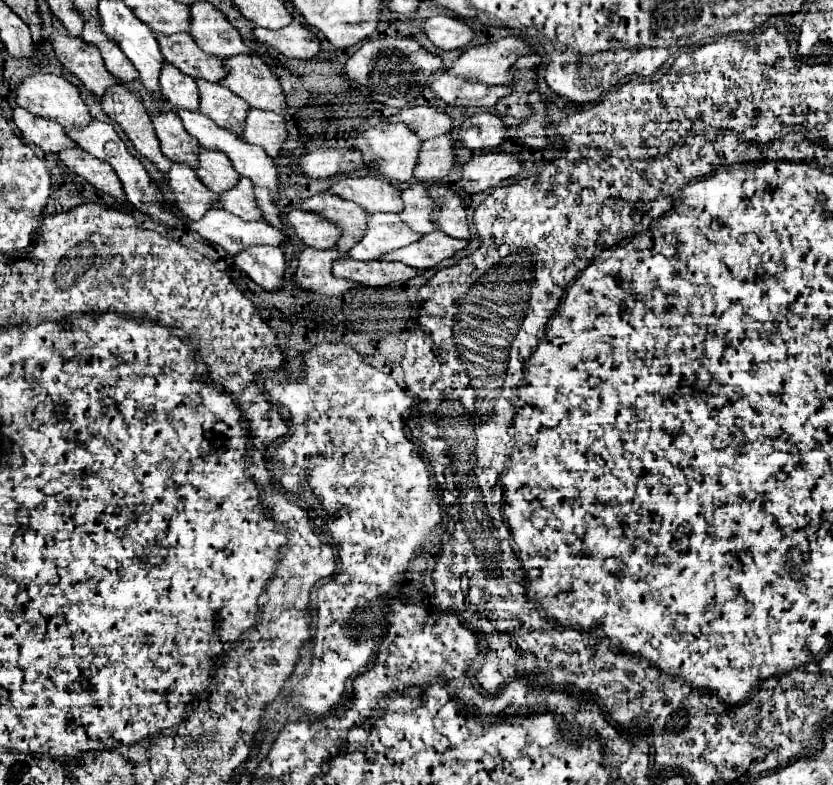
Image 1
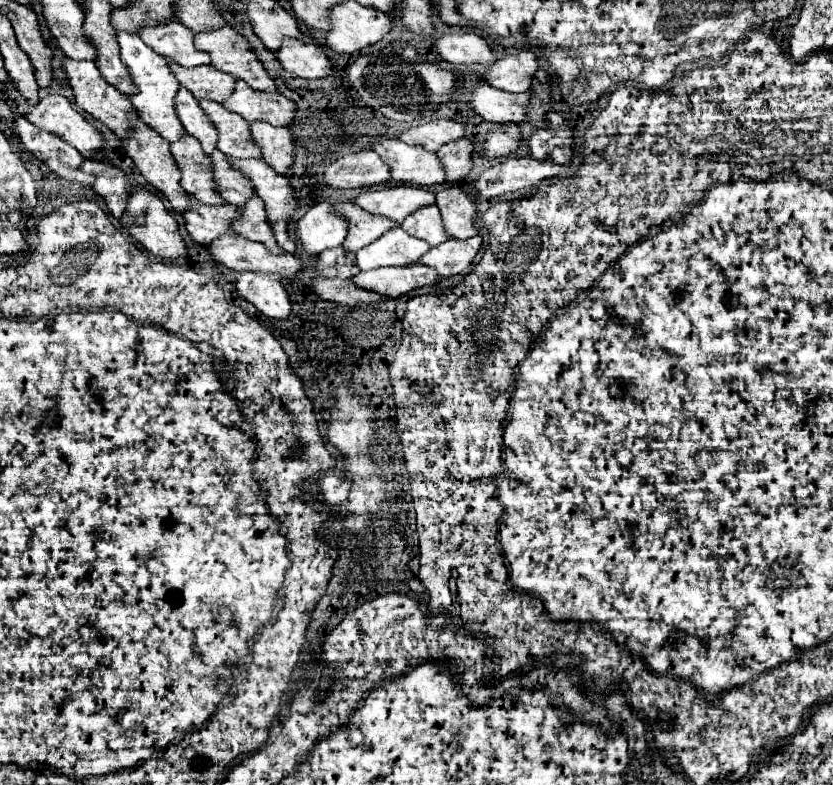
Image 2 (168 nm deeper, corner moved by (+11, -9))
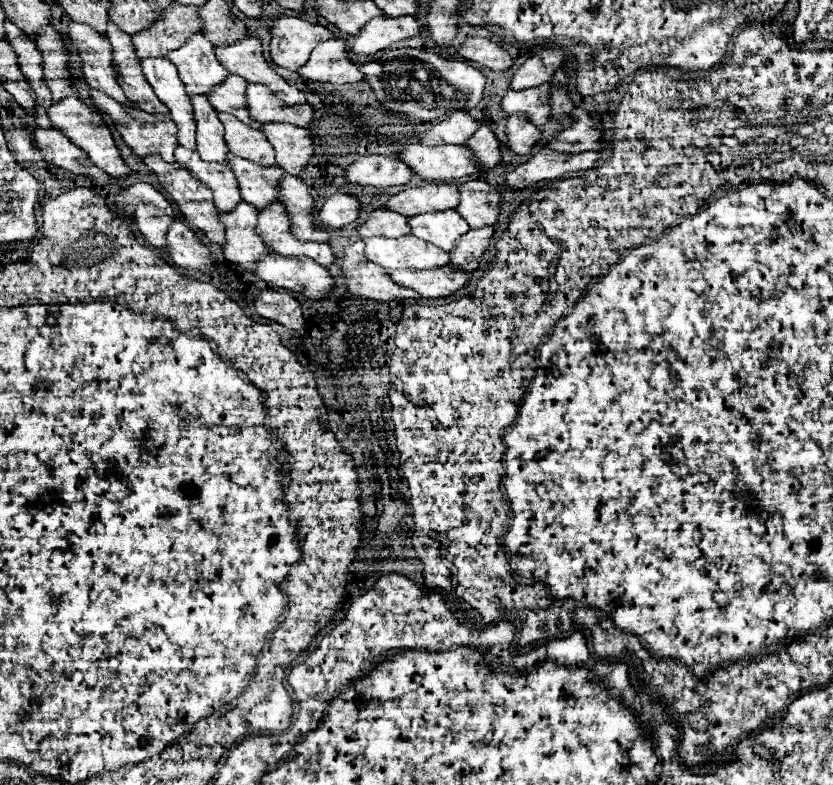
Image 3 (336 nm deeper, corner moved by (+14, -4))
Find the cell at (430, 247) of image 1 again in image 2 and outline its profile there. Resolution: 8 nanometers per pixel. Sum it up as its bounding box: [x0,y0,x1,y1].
[419,235,483,277]

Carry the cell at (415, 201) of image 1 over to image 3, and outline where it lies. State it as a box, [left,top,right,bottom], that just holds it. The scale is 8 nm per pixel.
[408,210,470,252]

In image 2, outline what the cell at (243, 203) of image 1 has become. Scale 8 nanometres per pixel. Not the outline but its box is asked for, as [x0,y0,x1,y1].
[231,195,285,255]

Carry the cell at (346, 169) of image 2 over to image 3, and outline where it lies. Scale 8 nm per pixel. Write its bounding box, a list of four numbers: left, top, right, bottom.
[344,154,412,188]

